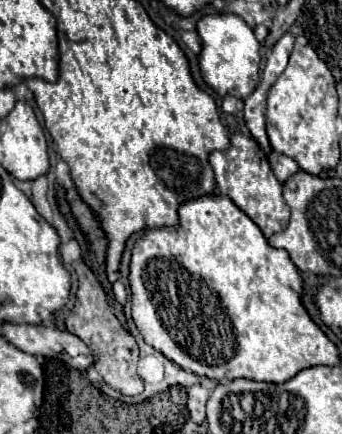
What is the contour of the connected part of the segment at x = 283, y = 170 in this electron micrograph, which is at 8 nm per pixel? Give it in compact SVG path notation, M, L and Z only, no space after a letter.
M275 151L269 155L269 163L271 163L271 169L273 169L275 177L279 179L279 183L285 183L287 179L291 179L295 173L301 171L301 167L297 165L295 159L281 155L281 153L275 153Z

